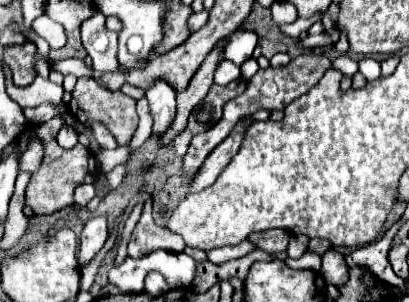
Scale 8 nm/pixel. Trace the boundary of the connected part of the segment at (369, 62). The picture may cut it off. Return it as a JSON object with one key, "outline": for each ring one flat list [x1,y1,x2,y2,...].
{"outline":[[364,58,358,62,360,66,360,72,364,74,366,80,376,80,380,78,380,62,378,60,372,60,372,58]]}

